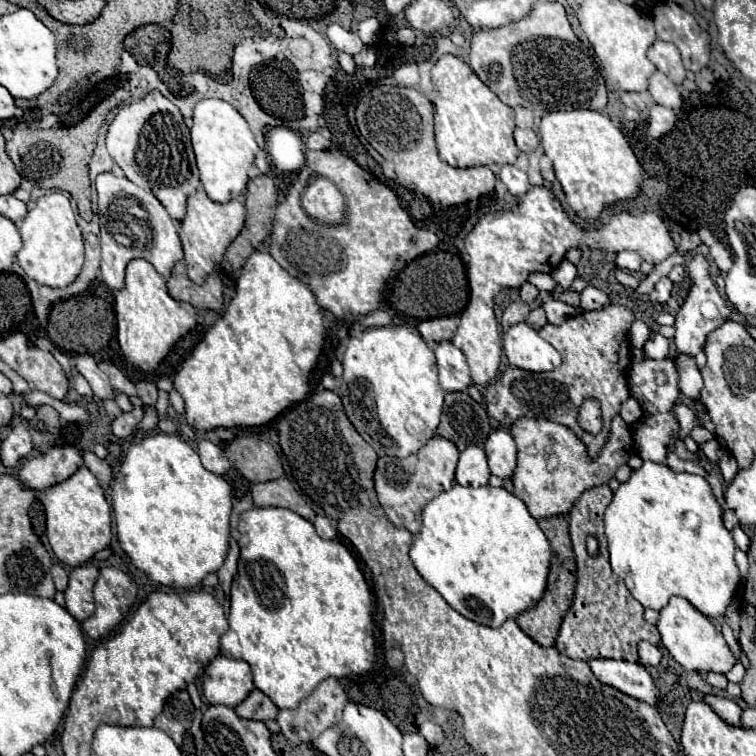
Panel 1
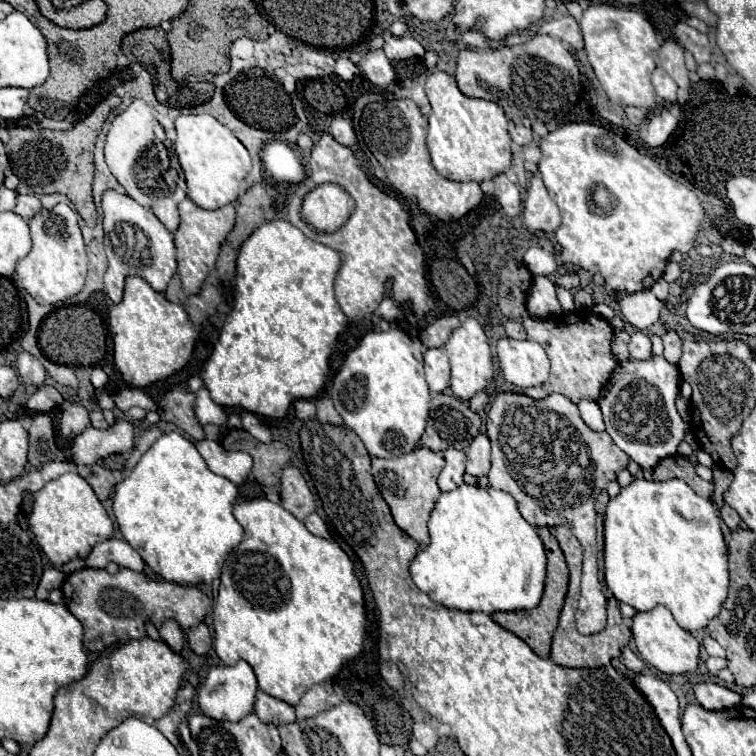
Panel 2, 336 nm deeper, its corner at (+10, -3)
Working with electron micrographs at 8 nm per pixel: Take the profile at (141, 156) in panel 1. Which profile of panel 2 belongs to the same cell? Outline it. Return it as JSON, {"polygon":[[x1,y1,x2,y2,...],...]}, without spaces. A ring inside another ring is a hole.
{"polygon":[[137,99,113,119,109,133,107,133,107,143,105,143,105,161,115,175,115,179,125,187,127,195,133,197,139,205,149,207,157,219,173,233,179,225,179,213,177,205,185,199,187,185,181,179,179,169,171,169,169,163,169,143,165,137,165,131,159,127,153,111,149,105,139,103]]}

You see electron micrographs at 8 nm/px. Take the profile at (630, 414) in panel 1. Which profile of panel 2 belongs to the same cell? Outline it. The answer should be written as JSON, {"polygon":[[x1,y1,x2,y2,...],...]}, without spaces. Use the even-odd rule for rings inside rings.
{"polygon":[[579,401,579,411,583,421,593,429,593,431,605,431,605,421,599,405,595,401]]}

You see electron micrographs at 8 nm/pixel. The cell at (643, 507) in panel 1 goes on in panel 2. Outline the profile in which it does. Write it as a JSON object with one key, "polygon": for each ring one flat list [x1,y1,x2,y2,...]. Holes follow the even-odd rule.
{"polygon":[[637,477,637,479,633,479,631,485,623,487,617,497,609,499,603,527,605,527,605,581,607,581,607,587,615,595,617,601,635,607,637,611,649,611,655,605,665,605,673,613,673,617,679,623,679,627,683,627,685,631,699,631,699,629,707,627,707,623,713,617,717,617,717,613,721,611,719,607,723,605,723,601,727,597,729,569,727,569,727,545,725,545,723,533,721,533,721,517,719,517,719,511,717,511,715,503,711,499,705,499,705,497,695,495,695,491,680,479,670,479,659,483,659,481,647,481,643,477],[681,499,687,499,687,517,683,517,679,511,675,511,677,509,677,503,681,503]]}

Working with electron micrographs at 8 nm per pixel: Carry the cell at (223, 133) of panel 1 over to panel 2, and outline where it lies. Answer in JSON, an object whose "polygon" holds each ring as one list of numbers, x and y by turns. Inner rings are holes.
{"polygon":[[207,113,181,115,175,121,175,127,175,151,185,173,189,189,187,197,201,209,219,209,235,201,245,175,251,171,251,155,245,145,233,135,233,131,229,131,223,123]]}

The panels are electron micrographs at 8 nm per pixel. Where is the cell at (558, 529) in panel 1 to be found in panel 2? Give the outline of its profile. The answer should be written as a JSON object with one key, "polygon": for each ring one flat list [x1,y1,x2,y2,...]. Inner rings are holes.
{"polygon":[[539,527,537,535,541,537,543,545,545,545,545,553,547,553,547,581,545,581,545,591,541,597,541,603,535,609,523,609,523,611,507,611,507,613,493,613,493,621,499,623,503,629,515,633,517,637,521,637,539,657,547,657,549,649,551,649,551,637,553,631,557,627,557,619,567,595,567,583,569,583,569,571,567,571,567,563,563,557,563,551,559,549,557,539,553,537,551,529,547,527]]}

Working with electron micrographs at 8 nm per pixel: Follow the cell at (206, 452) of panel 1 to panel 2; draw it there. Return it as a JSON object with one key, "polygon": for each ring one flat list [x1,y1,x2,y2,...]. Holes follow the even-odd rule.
{"polygon":[[201,439,195,445,213,473,233,481,235,485,241,485,249,475,253,459,247,453,225,451,217,441,211,441,211,439]]}

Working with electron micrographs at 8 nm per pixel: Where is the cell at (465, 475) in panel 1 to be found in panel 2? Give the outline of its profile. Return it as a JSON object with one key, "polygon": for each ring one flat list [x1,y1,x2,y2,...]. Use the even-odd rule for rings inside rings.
{"polygon":[[447,449,443,453,445,457,445,467,439,475,439,489,441,491,453,491,455,487,463,485,463,475,465,475,465,453,459,449]]}

